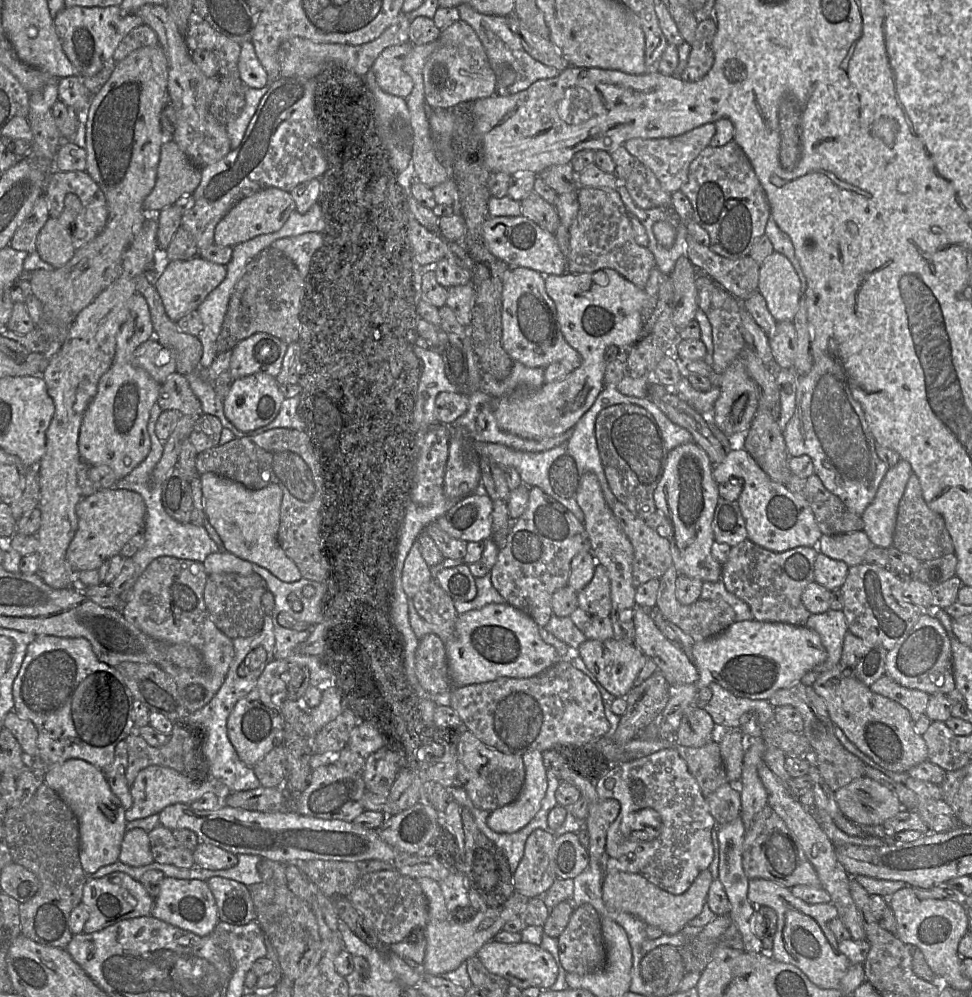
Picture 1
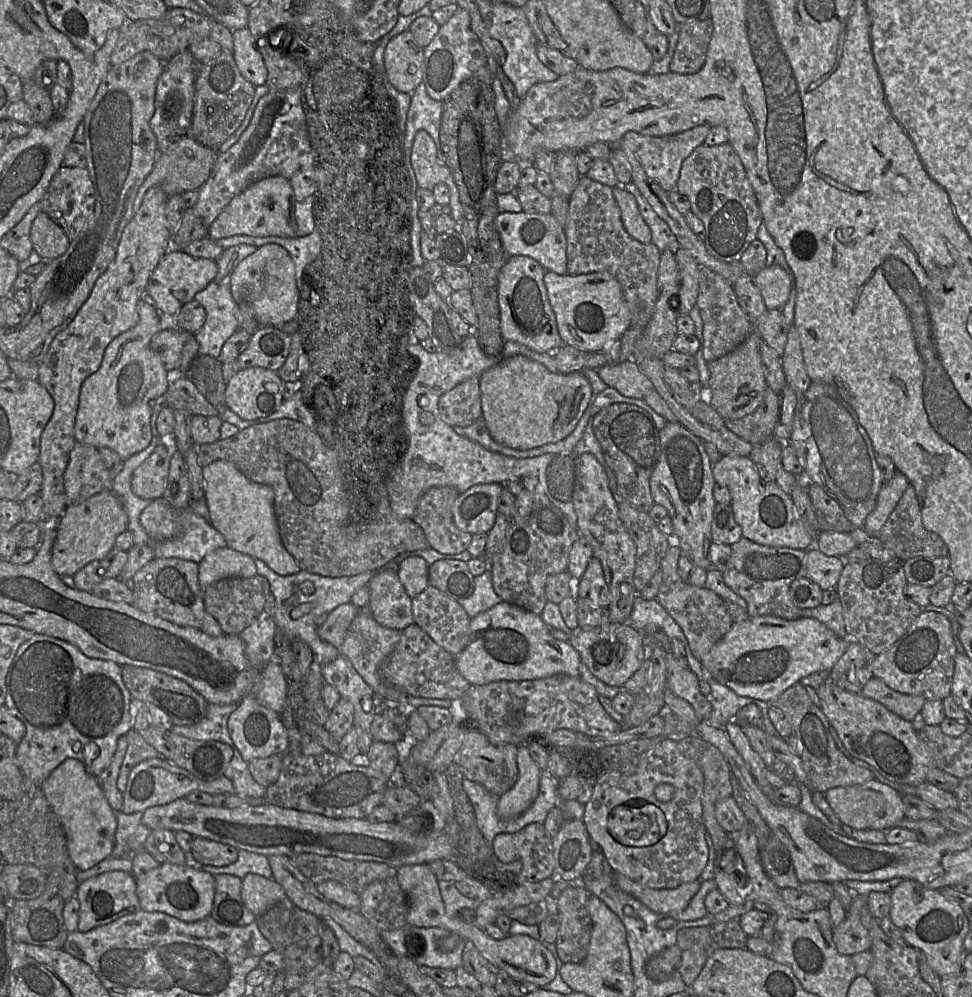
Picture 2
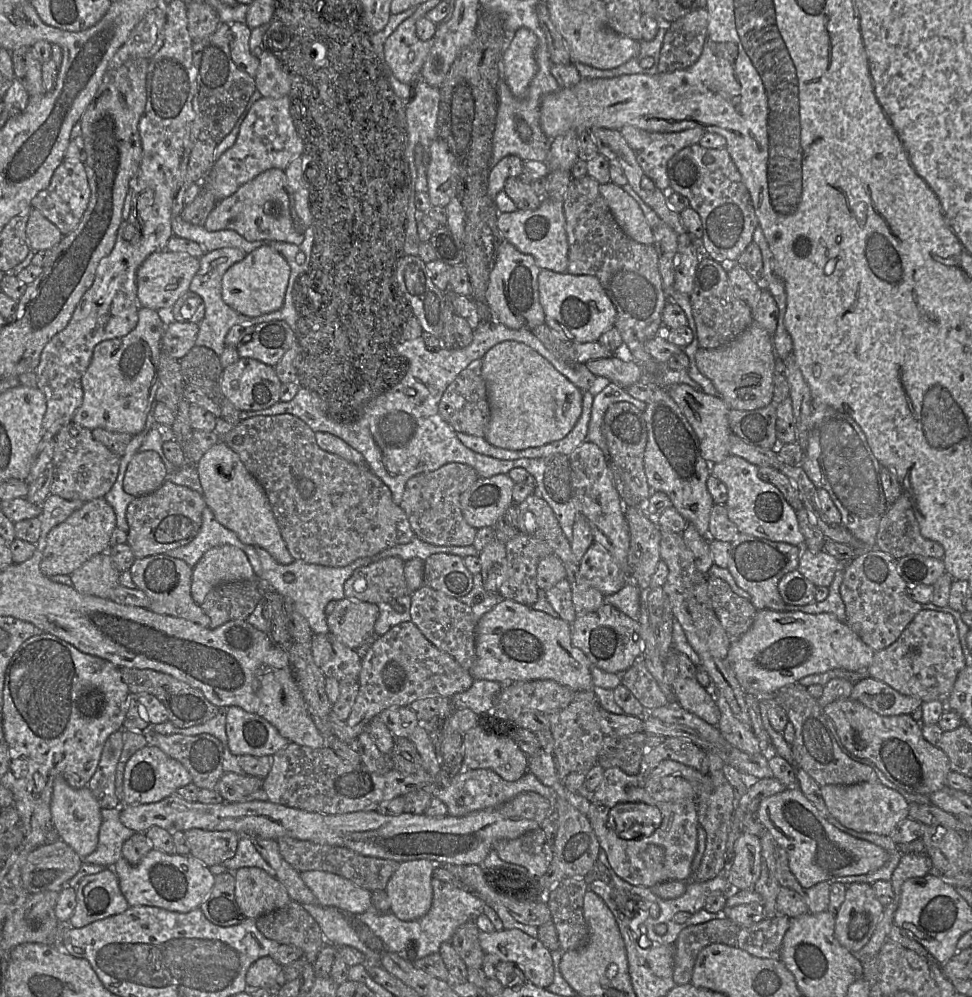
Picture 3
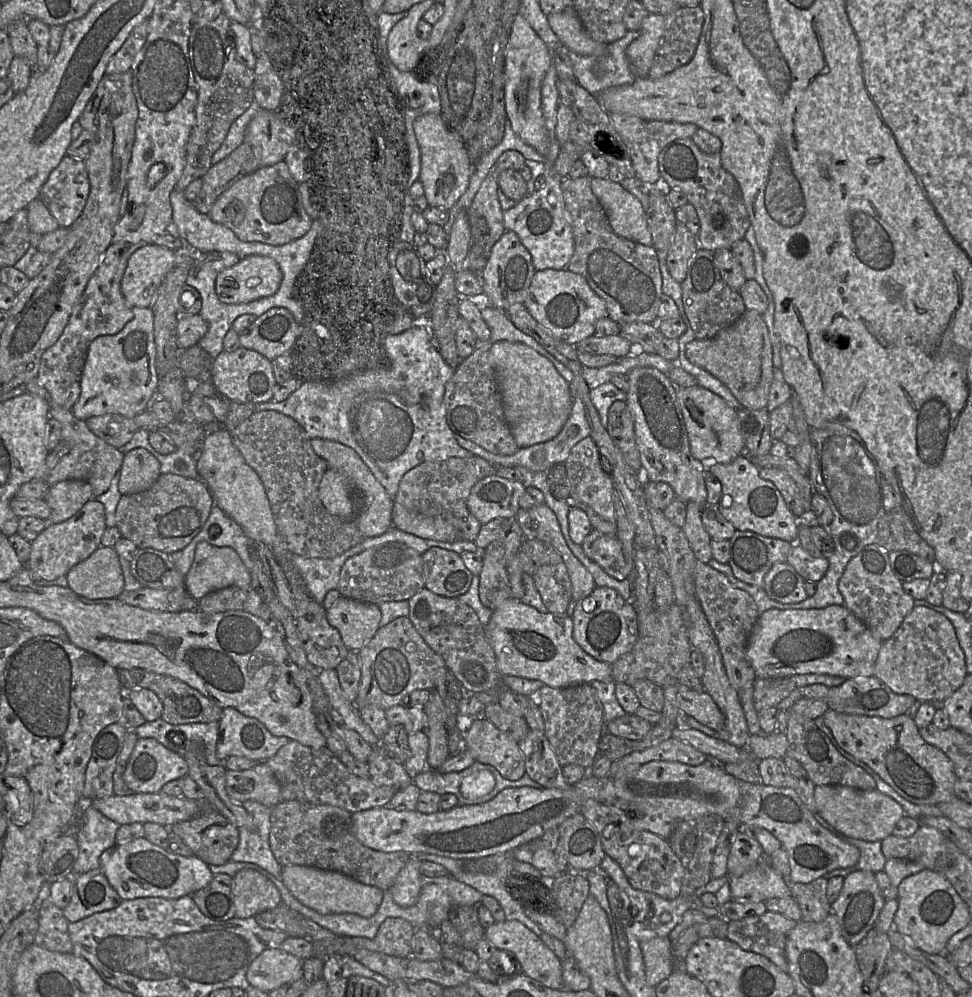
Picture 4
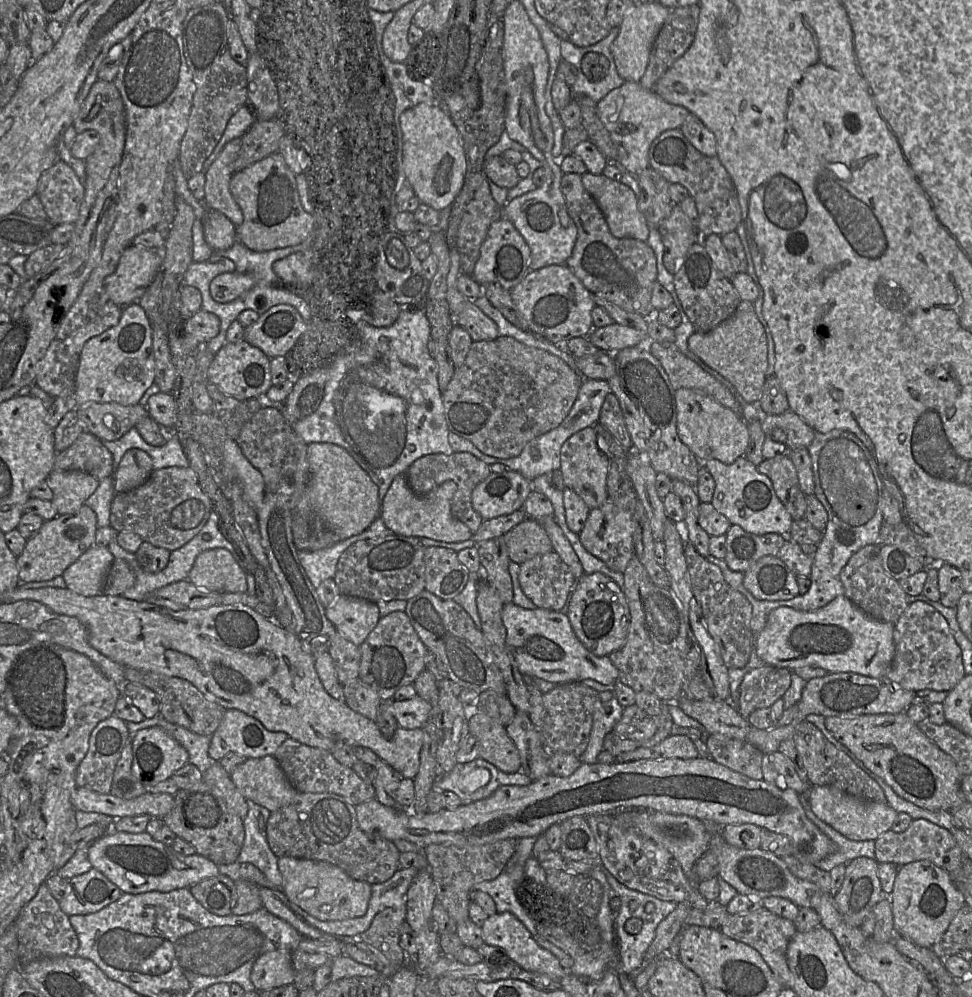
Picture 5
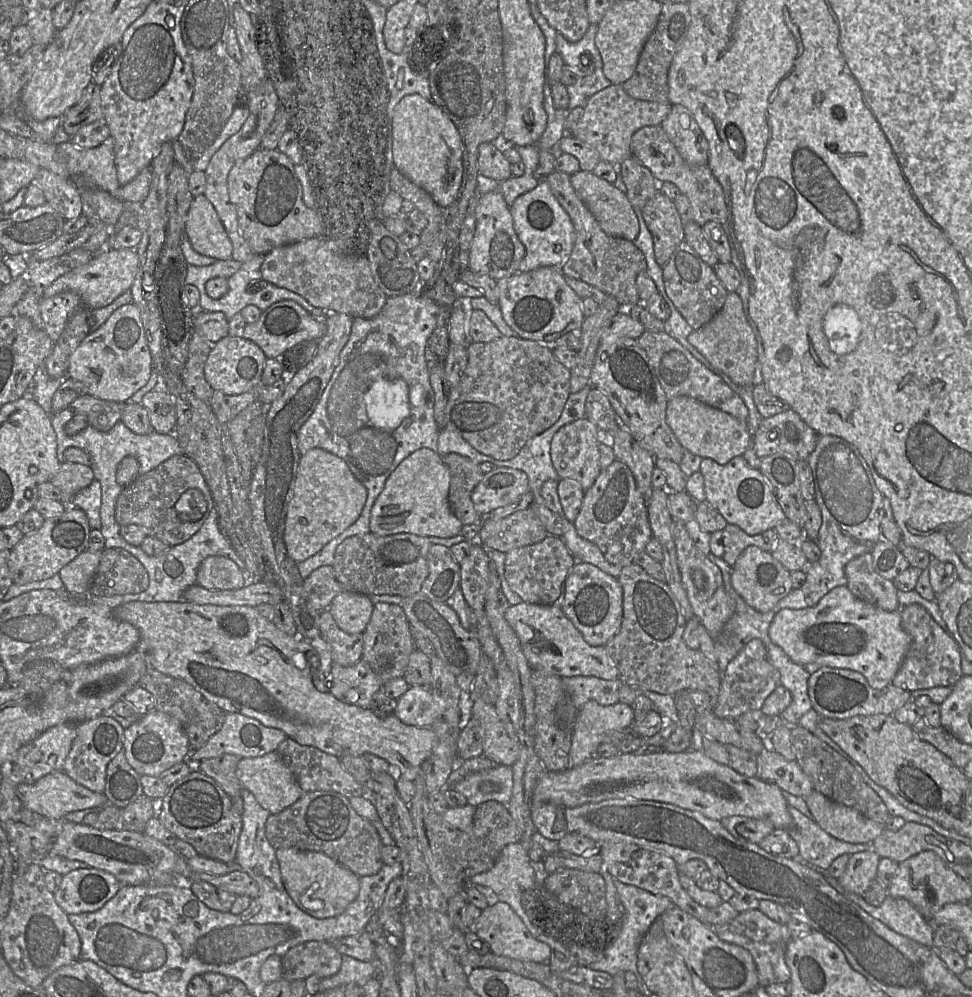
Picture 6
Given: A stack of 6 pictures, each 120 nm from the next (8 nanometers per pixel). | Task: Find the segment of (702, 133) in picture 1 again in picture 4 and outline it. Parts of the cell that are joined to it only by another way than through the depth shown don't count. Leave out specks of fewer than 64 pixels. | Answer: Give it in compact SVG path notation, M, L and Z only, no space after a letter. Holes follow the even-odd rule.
M609 114L613 125L629 150L636 178L642 184L655 184L660 180L658 156L668 143L679 138L691 138L698 129L694 123L644 120L628 114Z

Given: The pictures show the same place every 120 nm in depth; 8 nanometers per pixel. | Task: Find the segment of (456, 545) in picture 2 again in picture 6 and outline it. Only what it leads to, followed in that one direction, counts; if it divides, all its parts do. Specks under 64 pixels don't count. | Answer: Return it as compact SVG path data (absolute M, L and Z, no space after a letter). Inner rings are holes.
M457 453L441 456L450 471L448 502L451 511L463 525L481 522L481 515L476 511L471 497L472 491L484 477L480 465Z

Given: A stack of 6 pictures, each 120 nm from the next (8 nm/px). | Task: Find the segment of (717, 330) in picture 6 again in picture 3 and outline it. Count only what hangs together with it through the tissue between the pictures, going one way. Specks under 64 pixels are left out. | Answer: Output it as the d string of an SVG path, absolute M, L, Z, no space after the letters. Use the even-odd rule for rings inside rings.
M754 321L734 340L715 349L699 347L695 353L698 370L714 385L730 409L755 410L772 402L776 355L772 335Z

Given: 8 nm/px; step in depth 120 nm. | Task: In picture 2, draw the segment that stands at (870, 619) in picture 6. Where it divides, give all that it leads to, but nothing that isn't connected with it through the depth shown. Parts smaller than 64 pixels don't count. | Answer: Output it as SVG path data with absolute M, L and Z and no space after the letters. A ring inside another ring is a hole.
M774 616L749 617L747 620L743 622L733 623L729 631L712 646L708 654L703 658L703 660L701 661L701 665L704 670L704 679L713 678L718 683L733 690L739 696L750 697L765 702L770 702L771 700L781 695L790 686L799 682L803 677L823 670L830 671L846 651L850 640L852 639L838 637L823 623L810 617L800 617L794 620L787 620Z

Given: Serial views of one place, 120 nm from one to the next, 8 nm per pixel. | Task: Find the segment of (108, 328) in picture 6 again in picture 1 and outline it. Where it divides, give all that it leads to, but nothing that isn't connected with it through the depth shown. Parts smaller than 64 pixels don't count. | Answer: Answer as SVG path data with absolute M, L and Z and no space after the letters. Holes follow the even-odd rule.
M136 293L130 299L130 316L116 336L113 363L99 380L97 394L87 407L80 427L78 447L82 460L90 466L110 467L117 481L144 461L151 448L147 425L161 384L146 371L133 367L130 357L138 346L150 339L153 331L148 304Z

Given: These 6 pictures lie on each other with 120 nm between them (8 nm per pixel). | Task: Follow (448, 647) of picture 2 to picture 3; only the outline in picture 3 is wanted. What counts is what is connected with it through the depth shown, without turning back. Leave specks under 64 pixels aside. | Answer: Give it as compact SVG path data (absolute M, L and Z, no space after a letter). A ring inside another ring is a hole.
M423 585L411 593L411 622L439 650L452 656L464 669L470 670L476 660L476 626L478 620L471 607L459 599Z

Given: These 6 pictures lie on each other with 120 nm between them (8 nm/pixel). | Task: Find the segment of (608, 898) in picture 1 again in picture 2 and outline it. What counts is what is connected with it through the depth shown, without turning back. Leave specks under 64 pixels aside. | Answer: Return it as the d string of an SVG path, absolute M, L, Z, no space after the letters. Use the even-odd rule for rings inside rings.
M614 871L615 885L638 899L657 914L670 916L683 911L698 892L702 880L682 884L673 889L652 889Z

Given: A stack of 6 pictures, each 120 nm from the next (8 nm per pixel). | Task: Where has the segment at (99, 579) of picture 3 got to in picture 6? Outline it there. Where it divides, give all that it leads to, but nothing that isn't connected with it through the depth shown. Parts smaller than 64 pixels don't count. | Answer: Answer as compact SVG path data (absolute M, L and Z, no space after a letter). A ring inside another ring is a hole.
M85 550L60 569L64 589L72 596L89 595L91 581L100 563L102 551Z

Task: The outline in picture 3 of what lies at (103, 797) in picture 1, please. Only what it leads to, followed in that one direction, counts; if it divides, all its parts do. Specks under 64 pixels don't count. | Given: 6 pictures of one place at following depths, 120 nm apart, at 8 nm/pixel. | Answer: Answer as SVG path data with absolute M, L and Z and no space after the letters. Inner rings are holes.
M57 776L53 783L50 808L53 825L60 839L71 846L82 859L95 851L102 823L102 808L88 786L75 789L62 776Z

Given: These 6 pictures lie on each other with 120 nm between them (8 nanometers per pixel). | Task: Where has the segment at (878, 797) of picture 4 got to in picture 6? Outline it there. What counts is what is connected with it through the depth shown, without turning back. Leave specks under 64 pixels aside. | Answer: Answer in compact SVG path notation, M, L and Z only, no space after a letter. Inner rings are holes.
M813 790L805 797L814 821L829 835L853 844L870 844L885 829L885 824L864 817L857 810L837 803Z

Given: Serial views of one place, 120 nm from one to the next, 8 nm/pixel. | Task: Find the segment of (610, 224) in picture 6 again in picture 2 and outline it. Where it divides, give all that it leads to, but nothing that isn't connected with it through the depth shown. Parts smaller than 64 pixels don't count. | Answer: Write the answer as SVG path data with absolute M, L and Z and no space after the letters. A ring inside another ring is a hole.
M619 186L612 187L612 193L619 206L622 223L627 233L643 244L650 244L651 230L639 211L635 197Z

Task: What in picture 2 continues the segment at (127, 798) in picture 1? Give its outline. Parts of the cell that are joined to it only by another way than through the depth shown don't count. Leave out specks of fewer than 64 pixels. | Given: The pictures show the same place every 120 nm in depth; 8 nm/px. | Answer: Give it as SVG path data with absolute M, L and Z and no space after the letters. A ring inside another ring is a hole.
M123 735L118 739L110 765L98 776L98 784L115 812L121 811L123 806L123 793L118 790L117 781L127 746L127 736Z

